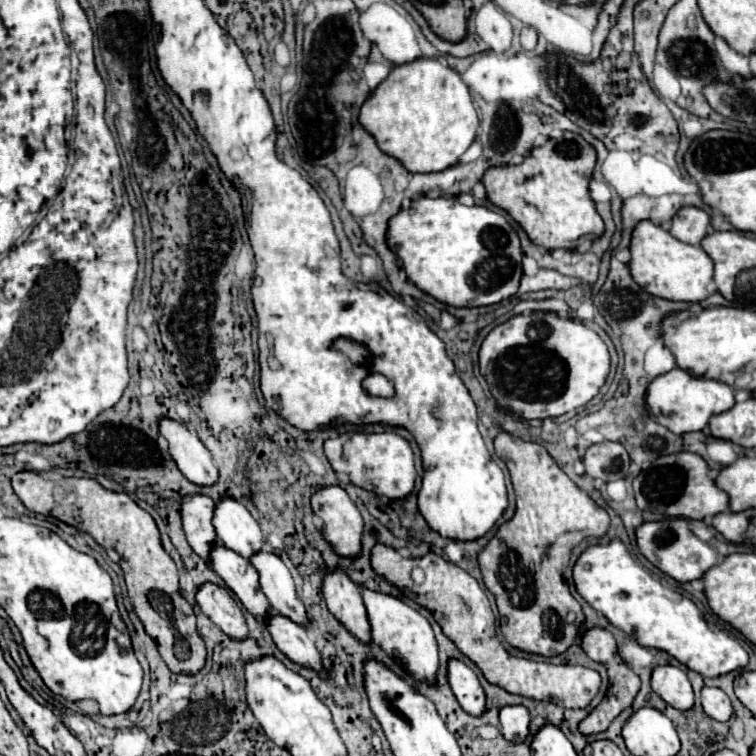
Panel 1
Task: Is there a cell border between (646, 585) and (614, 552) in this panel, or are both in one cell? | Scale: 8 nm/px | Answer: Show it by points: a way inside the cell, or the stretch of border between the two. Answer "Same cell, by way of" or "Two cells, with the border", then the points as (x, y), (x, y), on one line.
Same cell, by way of (619, 574)

